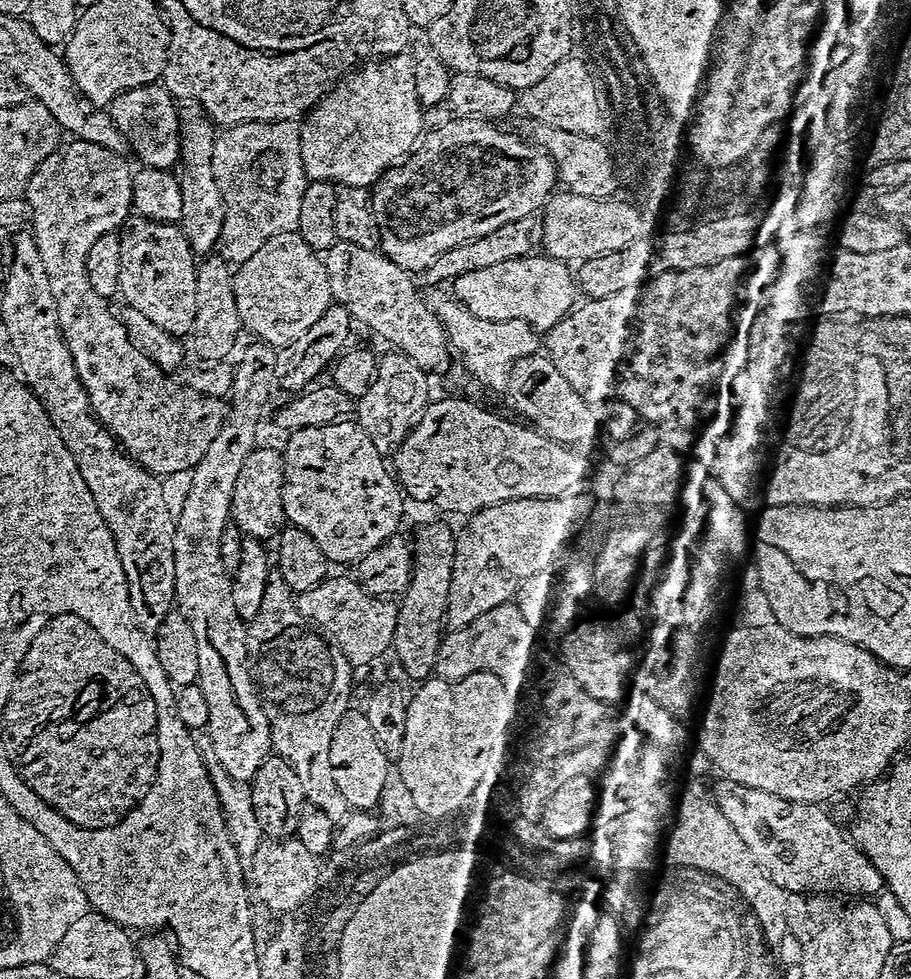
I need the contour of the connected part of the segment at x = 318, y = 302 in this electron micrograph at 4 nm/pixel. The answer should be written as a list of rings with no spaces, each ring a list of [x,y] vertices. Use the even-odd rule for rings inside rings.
[[[299,231],[270,238],[251,258],[239,264],[232,276],[232,293],[241,329],[277,350],[306,334],[333,303],[324,261],[305,243]]]

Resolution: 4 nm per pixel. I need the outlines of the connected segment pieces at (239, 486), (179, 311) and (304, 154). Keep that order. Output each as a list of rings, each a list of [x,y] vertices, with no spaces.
[[[257,446],[252,453],[242,462],[242,470],[238,470],[238,482],[234,482],[234,498],[230,502],[231,523],[245,537],[261,542],[268,542],[268,539],[279,537],[286,527],[284,518],[284,507],[282,506],[282,486],[284,485],[284,458],[279,451],[272,448]]]
[[[136,218],[123,225],[119,238],[119,295],[124,296],[123,303],[138,314],[150,318],[154,326],[166,330],[172,336],[187,337],[192,331],[196,313],[194,286],[198,264],[179,227],[176,224]]]
[[[408,54],[386,56],[357,67],[312,107],[300,124],[300,158],[309,181],[326,180],[333,186],[371,189],[380,175],[400,163],[421,143],[425,131],[424,114],[414,90],[413,57]]]

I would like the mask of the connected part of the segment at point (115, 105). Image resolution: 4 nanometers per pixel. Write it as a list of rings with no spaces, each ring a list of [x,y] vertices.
[[[144,84],[141,88],[131,88],[114,97],[106,111],[112,116],[113,124],[121,141],[137,156],[145,168],[175,169],[180,158],[180,113],[177,101],[162,86]]]

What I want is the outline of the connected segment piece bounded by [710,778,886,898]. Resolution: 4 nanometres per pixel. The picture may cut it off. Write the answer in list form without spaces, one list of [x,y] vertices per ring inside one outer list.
[[[717,779],[713,786],[711,799],[726,814],[726,819],[734,830],[738,830],[738,838],[746,842],[750,854],[760,863],[764,872],[785,893],[802,892],[805,894],[839,894],[844,898],[875,898],[885,891],[886,885],[882,874],[874,866],[874,862],[856,845],[847,831],[844,832],[827,816],[818,804],[790,802],[786,798],[778,798],[778,794],[766,794],[766,790],[754,790],[750,786],[735,784],[729,780]]]

